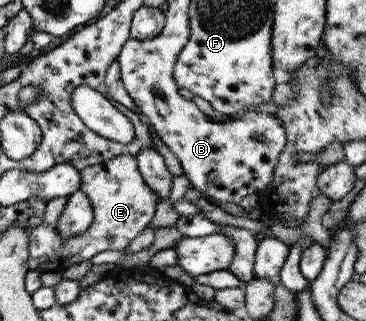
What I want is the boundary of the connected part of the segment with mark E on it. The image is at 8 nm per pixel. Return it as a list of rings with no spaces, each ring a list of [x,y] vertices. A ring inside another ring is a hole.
[[[125,153],[99,164],[86,166],[80,173],[80,190],[94,205],[94,222],[84,234],[62,236],[58,234],[57,224],[62,210],[66,208],[68,197],[59,197],[47,202],[42,223],[34,229],[30,228],[31,271],[62,271],[73,264],[89,260],[100,252],[123,250],[129,247],[133,238],[150,226],[160,196],[146,183],[135,155]]]

